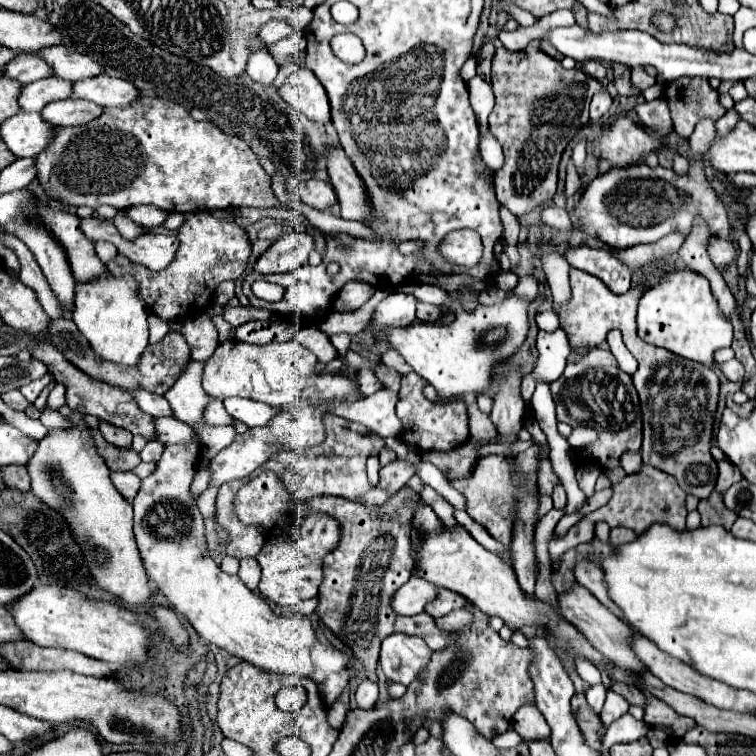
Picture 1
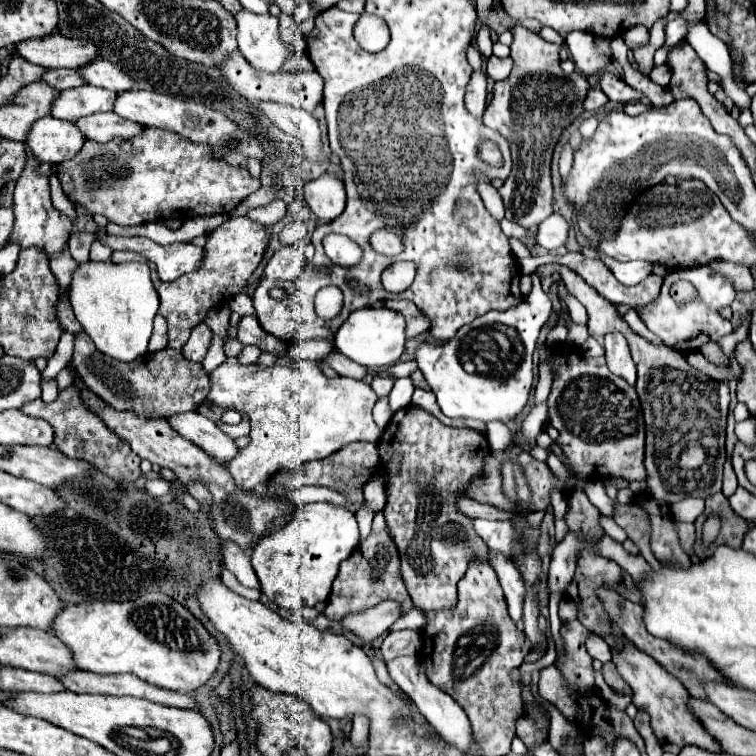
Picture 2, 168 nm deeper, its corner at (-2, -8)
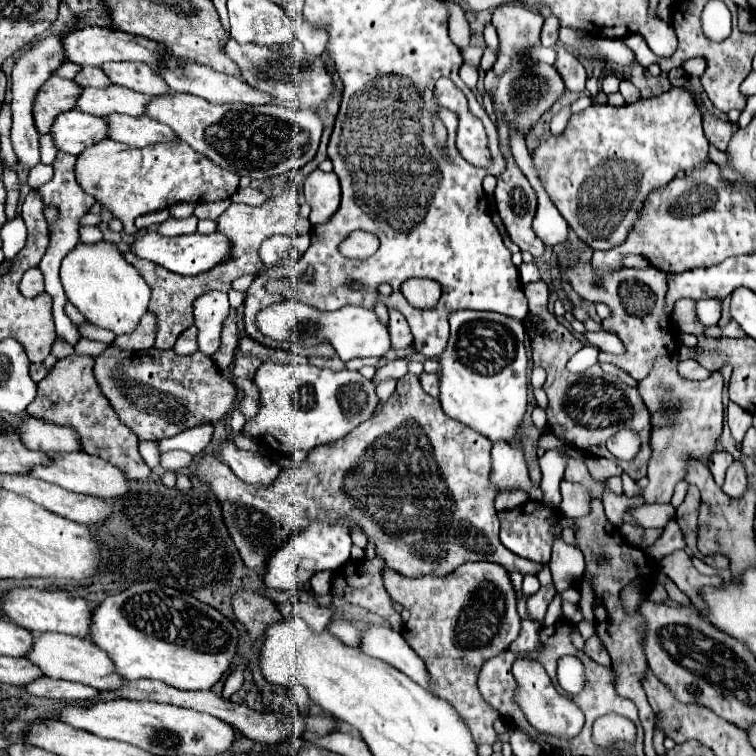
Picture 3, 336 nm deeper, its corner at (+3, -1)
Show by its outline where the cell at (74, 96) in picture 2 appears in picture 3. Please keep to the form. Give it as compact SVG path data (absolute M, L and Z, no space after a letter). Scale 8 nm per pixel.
M123 86L109 88L85 88L77 100L77 110L89 112L95 116L107 114L127 114L127 116L145 116L149 98L145 94L125 90Z

